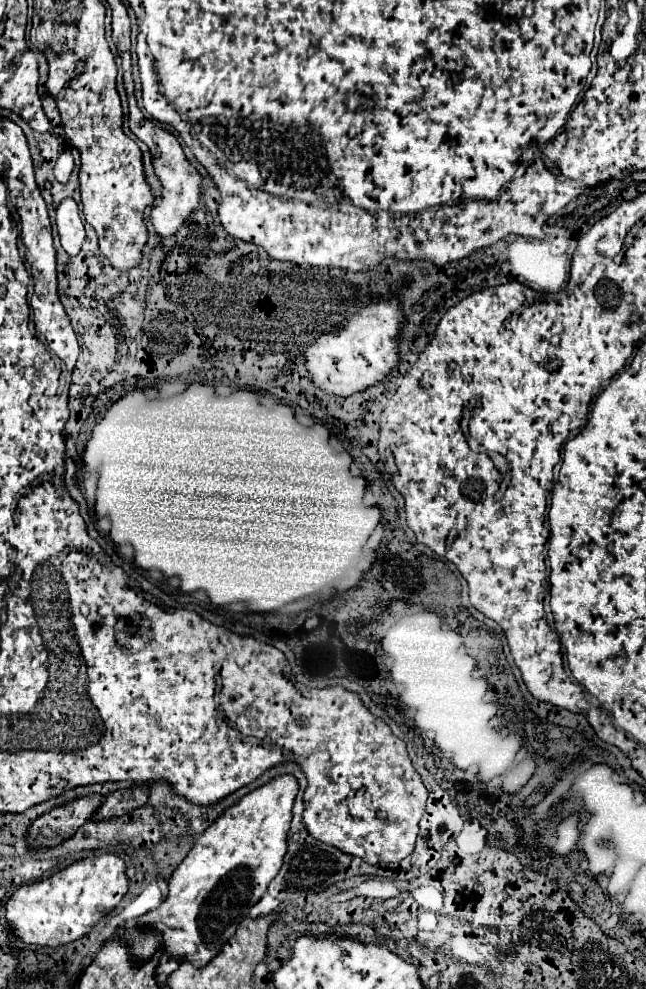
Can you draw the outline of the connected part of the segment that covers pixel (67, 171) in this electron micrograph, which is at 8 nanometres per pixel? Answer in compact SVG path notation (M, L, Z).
M62 153L62 155L58 157L56 167L54 167L54 175L56 175L56 179L58 179L60 183L68 183L68 179L70 179L70 175L72 175L72 169L74 169L74 159L72 159L72 155L70 155L70 153Z

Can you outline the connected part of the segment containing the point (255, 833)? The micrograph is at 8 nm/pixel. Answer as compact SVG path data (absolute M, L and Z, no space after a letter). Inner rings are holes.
M286 773L286 775L274 777L266 785L254 789L252 793L244 795L238 803L228 807L218 817L218 821L214 821L206 829L206 833L202 833L196 839L186 859L172 873L164 903L158 909L138 919L132 919L124 925L124 939L128 941L132 949L132 957L136 961L144 961L150 955L154 955L156 949L164 947L168 955L176 959L186 959L192 965L202 967L222 949L222 945L236 933L238 923L248 915L252 905L256 905L260 897L266 893L268 883L278 875L278 869L282 867L296 793L298 793L298 781L294 775Z

